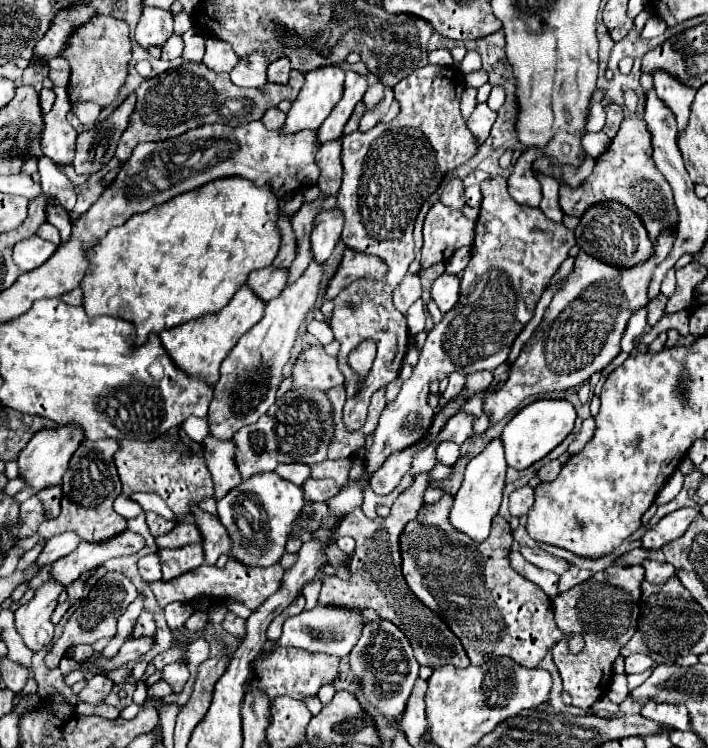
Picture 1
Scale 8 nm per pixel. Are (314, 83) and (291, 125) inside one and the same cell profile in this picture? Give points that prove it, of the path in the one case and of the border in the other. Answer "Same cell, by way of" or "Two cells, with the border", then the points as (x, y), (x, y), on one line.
Same cell, by way of (304, 104)

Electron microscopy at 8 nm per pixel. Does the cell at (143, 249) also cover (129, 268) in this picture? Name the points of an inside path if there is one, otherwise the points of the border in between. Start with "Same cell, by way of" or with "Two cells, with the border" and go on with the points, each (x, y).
Same cell, by way of (140, 259)

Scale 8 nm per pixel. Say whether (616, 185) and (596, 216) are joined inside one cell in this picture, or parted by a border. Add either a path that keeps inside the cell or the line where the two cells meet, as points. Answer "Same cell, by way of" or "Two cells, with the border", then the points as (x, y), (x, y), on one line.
Two cells, with the border (580, 218), (591, 207), (599, 203), (617, 202), (625, 205), (633, 213), (640, 216), (642, 224), (647, 230), (647, 235)

